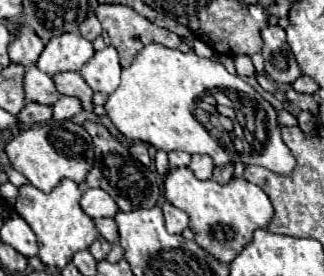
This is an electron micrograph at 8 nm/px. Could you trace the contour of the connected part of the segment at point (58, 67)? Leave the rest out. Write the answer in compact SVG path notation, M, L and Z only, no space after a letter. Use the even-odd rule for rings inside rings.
M65 33L61 37L53 37L45 45L45 51L37 61L37 67L51 77L63 71L77 73L93 57L93 53L93 45L79 33Z

